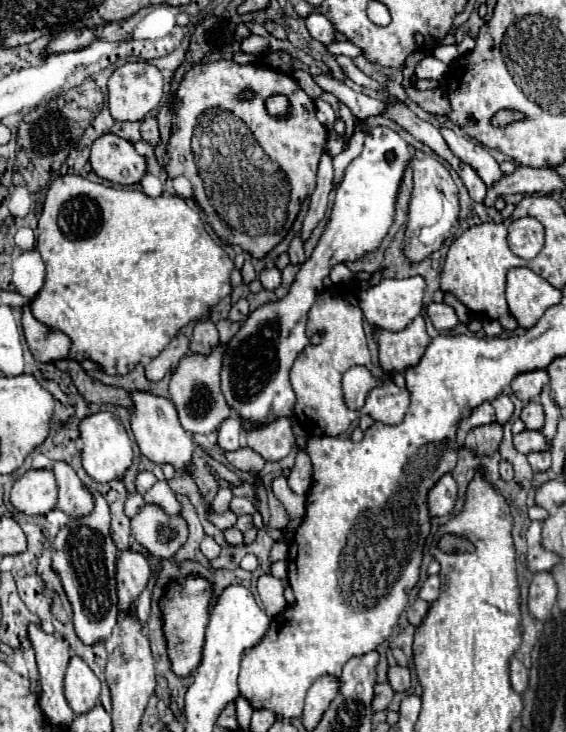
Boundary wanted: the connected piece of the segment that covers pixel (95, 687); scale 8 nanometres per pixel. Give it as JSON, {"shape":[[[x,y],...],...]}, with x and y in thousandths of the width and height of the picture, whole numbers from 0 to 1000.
{"shape":[[[131,895],[117,914],[113,944],[127,971],[141,977],[148,971],[159,971],[170,963],[177,952],[177,928],[141,898]]]}

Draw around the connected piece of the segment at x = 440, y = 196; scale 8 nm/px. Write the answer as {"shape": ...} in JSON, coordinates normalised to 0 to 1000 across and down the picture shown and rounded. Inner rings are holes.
{"shape":[[[735,206],[728,214],[731,231],[731,261],[721,277],[721,302],[714,316],[710,343],[728,359],[742,359],[760,346],[774,343],[788,327],[795,327],[809,313],[809,255],[799,247],[792,231],[749,206]]]}

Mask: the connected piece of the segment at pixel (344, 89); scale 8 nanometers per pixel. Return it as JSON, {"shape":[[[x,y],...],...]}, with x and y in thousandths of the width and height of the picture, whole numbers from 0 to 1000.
{"shape":[[[558,102],[555,111],[580,127],[594,130],[608,143],[615,143],[625,154],[629,163],[650,163],[654,157],[671,157],[682,149],[682,138],[671,135],[657,135],[643,127],[629,127],[622,124],[615,116],[608,116],[604,111],[587,108],[583,102]]]}

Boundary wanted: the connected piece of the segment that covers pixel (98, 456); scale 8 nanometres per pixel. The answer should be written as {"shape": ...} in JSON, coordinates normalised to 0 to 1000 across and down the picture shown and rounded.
{"shape":[[[201,564],[155,567],[141,578],[141,597],[148,602],[145,635],[155,649],[173,660],[216,654],[219,643],[233,635],[233,605],[230,605],[230,597],[226,597],[219,581],[212,578],[212,572]]]}

